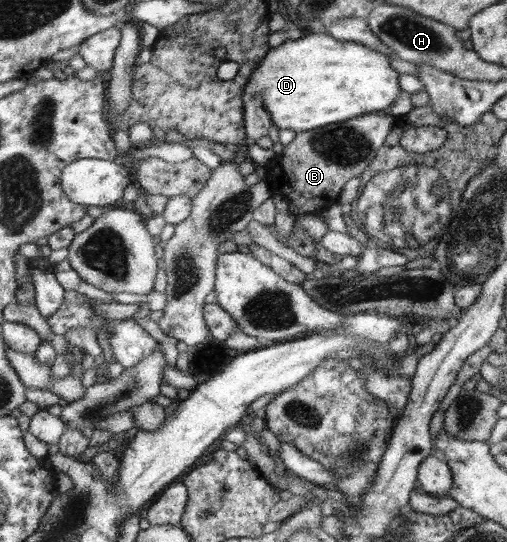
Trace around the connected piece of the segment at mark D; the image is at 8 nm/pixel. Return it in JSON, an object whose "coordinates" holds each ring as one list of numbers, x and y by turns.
{"coordinates":[[327,32,311,33,296,40,284,41,277,48,271,48,250,75,243,94,261,94,263,107,267,108,272,119,271,124,279,130,286,128,296,133,309,131,376,111,389,113,391,104,402,91,398,82,399,74,392,68,391,61,386,55,372,51,358,42,336,40]]}

